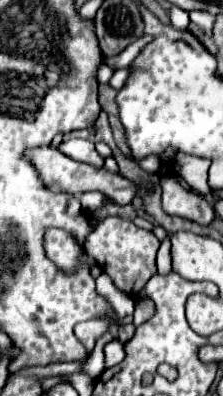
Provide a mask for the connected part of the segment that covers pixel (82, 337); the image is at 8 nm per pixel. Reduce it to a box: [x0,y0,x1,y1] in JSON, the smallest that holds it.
[75,319,111,359]

